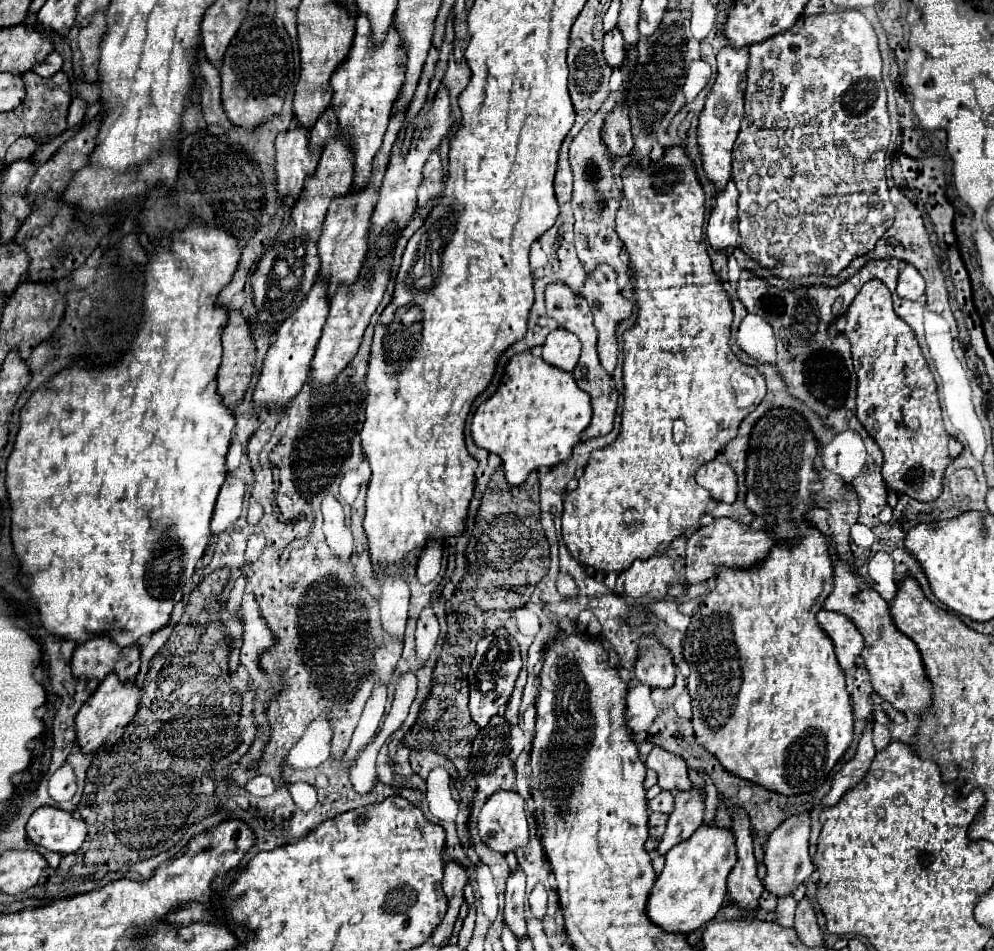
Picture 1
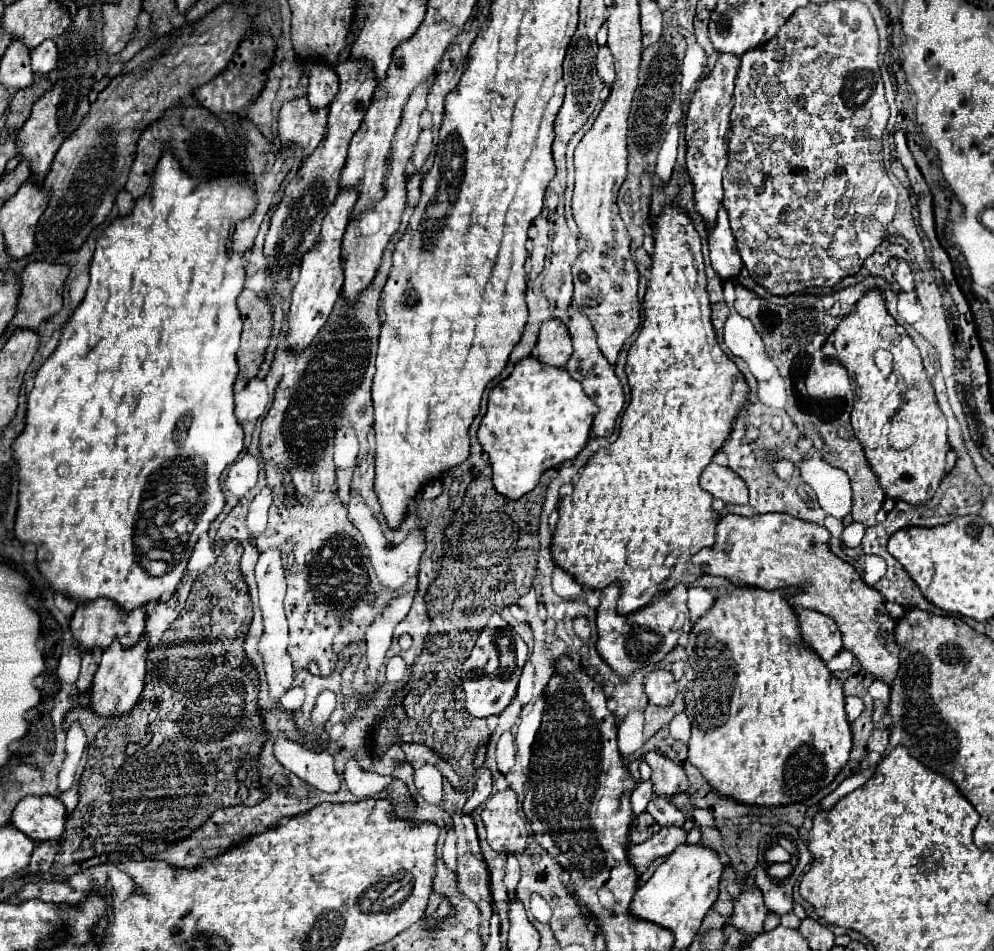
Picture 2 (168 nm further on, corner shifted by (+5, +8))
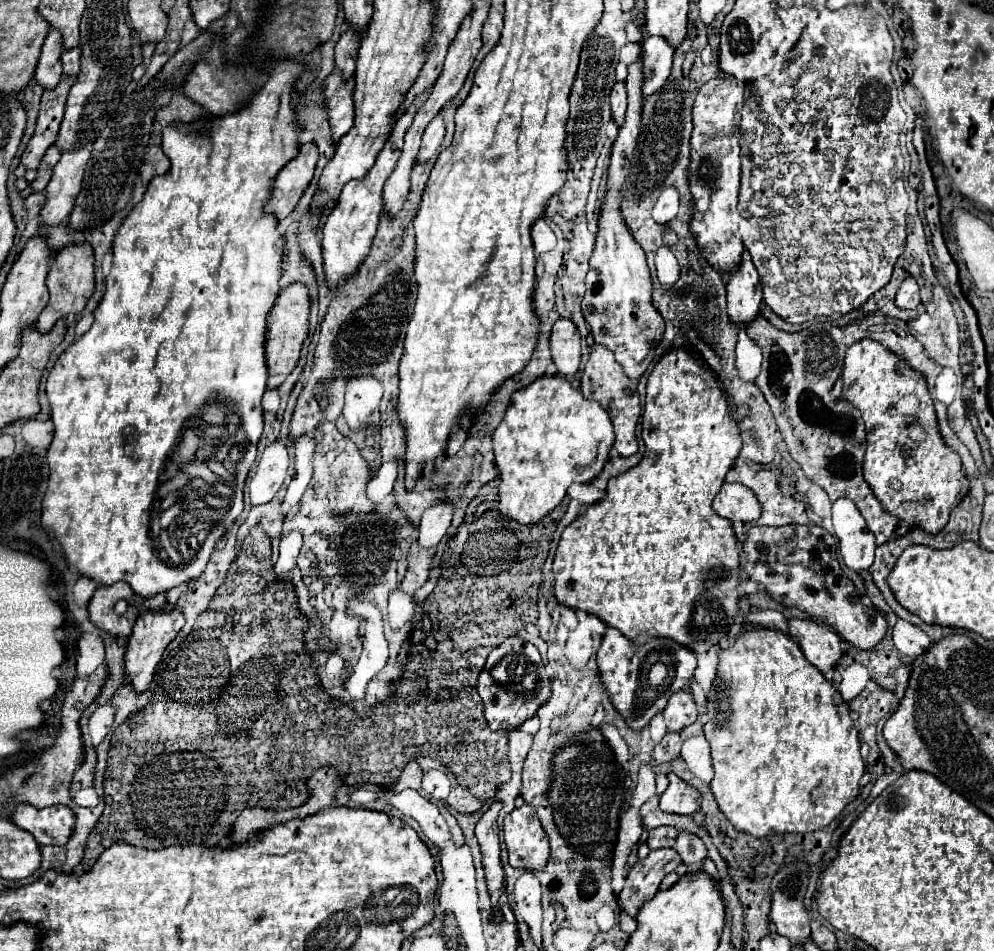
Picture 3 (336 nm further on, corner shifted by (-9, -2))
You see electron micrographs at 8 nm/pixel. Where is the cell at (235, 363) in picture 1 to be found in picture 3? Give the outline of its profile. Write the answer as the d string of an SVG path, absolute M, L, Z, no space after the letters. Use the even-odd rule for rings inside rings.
M290 284L284 288L274 306L268 312L266 318L266 340L264 340L264 356L266 356L266 366L268 366L268 388L278 388L286 376L294 370L298 358L300 358L300 348L302 342L306 340L308 334L308 290L302 284Z

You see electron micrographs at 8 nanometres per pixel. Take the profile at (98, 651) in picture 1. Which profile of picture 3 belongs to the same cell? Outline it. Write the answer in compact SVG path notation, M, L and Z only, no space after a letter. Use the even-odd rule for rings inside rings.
M112 584L112 588L96 588L96 592L88 604L88 612L90 612L90 622L96 628L106 630L108 634L128 636L134 622L142 614L142 610L162 610L162 606L166 606L164 594L154 596L152 600L140 600L128 588L128 584ZM116 600L128 602L128 614L120 616L114 612Z

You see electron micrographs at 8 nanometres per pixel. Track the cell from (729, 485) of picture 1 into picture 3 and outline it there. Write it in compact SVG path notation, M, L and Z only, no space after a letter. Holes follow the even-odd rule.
M724 482L714 498L714 510L732 522L752 522L762 514L756 494L744 484Z

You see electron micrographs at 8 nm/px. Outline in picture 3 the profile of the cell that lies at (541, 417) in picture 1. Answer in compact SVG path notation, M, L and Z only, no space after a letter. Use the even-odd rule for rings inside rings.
M540 376L532 384L516 390L510 406L494 432L494 456L500 468L498 510L518 520L534 524L556 508L574 482L590 482L604 468L614 442L614 428L608 412L582 396L562 376Z

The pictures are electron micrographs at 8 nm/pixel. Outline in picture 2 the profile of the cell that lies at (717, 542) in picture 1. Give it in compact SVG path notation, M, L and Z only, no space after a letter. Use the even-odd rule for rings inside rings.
M778 512L752 518L726 514L716 526L714 548L694 554L692 564L700 566L704 574L724 576L734 584L748 584L762 590L796 588L794 594L786 596L792 606L830 616L842 632L844 648L878 680L888 684L894 682L898 670L898 644L894 640L896 622L886 614L882 594L870 588L852 564L830 552L830 532L824 526Z

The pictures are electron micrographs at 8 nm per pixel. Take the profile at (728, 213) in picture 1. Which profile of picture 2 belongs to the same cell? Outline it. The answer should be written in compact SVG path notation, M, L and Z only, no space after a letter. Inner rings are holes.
M724 208L718 212L718 222L710 230L708 246L710 246L712 268L716 270L720 280L722 282L728 282L728 280L736 282L736 278L740 276L740 270L744 268L744 264L742 264L742 258L738 254L736 240L732 236L728 214L726 214Z

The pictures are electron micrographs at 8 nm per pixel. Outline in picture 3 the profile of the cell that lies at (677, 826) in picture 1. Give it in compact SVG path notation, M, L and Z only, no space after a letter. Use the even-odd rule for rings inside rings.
M674 848L652 850L644 860L638 860L630 868L630 872L626 876L626 884L624 884L622 892L618 894L618 900L620 900L622 908L632 918L636 918L642 904L656 896L662 878L666 874L674 872L674 868L680 862L682 862L680 854Z

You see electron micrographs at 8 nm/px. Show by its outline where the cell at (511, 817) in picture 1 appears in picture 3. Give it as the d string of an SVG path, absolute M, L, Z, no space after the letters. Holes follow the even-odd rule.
M524 804L506 814L504 842L510 866L520 866L524 870L544 870L550 856L550 846L532 804Z

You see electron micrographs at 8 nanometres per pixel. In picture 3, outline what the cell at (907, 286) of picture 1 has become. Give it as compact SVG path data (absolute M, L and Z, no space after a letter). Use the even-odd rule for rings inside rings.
M906 276L906 280L902 282L902 286L896 294L896 304L898 304L898 308L918 308L920 306L918 284L912 276Z

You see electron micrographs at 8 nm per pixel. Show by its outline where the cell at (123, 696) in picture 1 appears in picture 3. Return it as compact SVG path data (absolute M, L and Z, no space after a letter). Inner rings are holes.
M178 608L164 610L164 612L144 612L144 616L140 616L140 620L136 620L132 634L128 638L126 654L124 654L124 678L138 694L142 694L150 688L156 666L162 660L166 646L176 638L176 634L182 626L184 626L184 616Z

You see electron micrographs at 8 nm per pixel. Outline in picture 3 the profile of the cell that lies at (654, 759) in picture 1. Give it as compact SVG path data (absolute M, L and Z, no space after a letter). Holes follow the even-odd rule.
M668 774L668 780L666 792L660 796L660 808L674 814L694 814L700 808L700 792L676 774Z

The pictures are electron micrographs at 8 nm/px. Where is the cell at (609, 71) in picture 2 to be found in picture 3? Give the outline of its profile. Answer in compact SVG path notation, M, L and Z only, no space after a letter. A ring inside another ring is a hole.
M616 82L612 86L612 92L610 92L610 104L612 104L612 116L614 116L614 120L616 120L618 126L622 124L624 114L626 114L626 102L628 102L626 84L624 82Z

